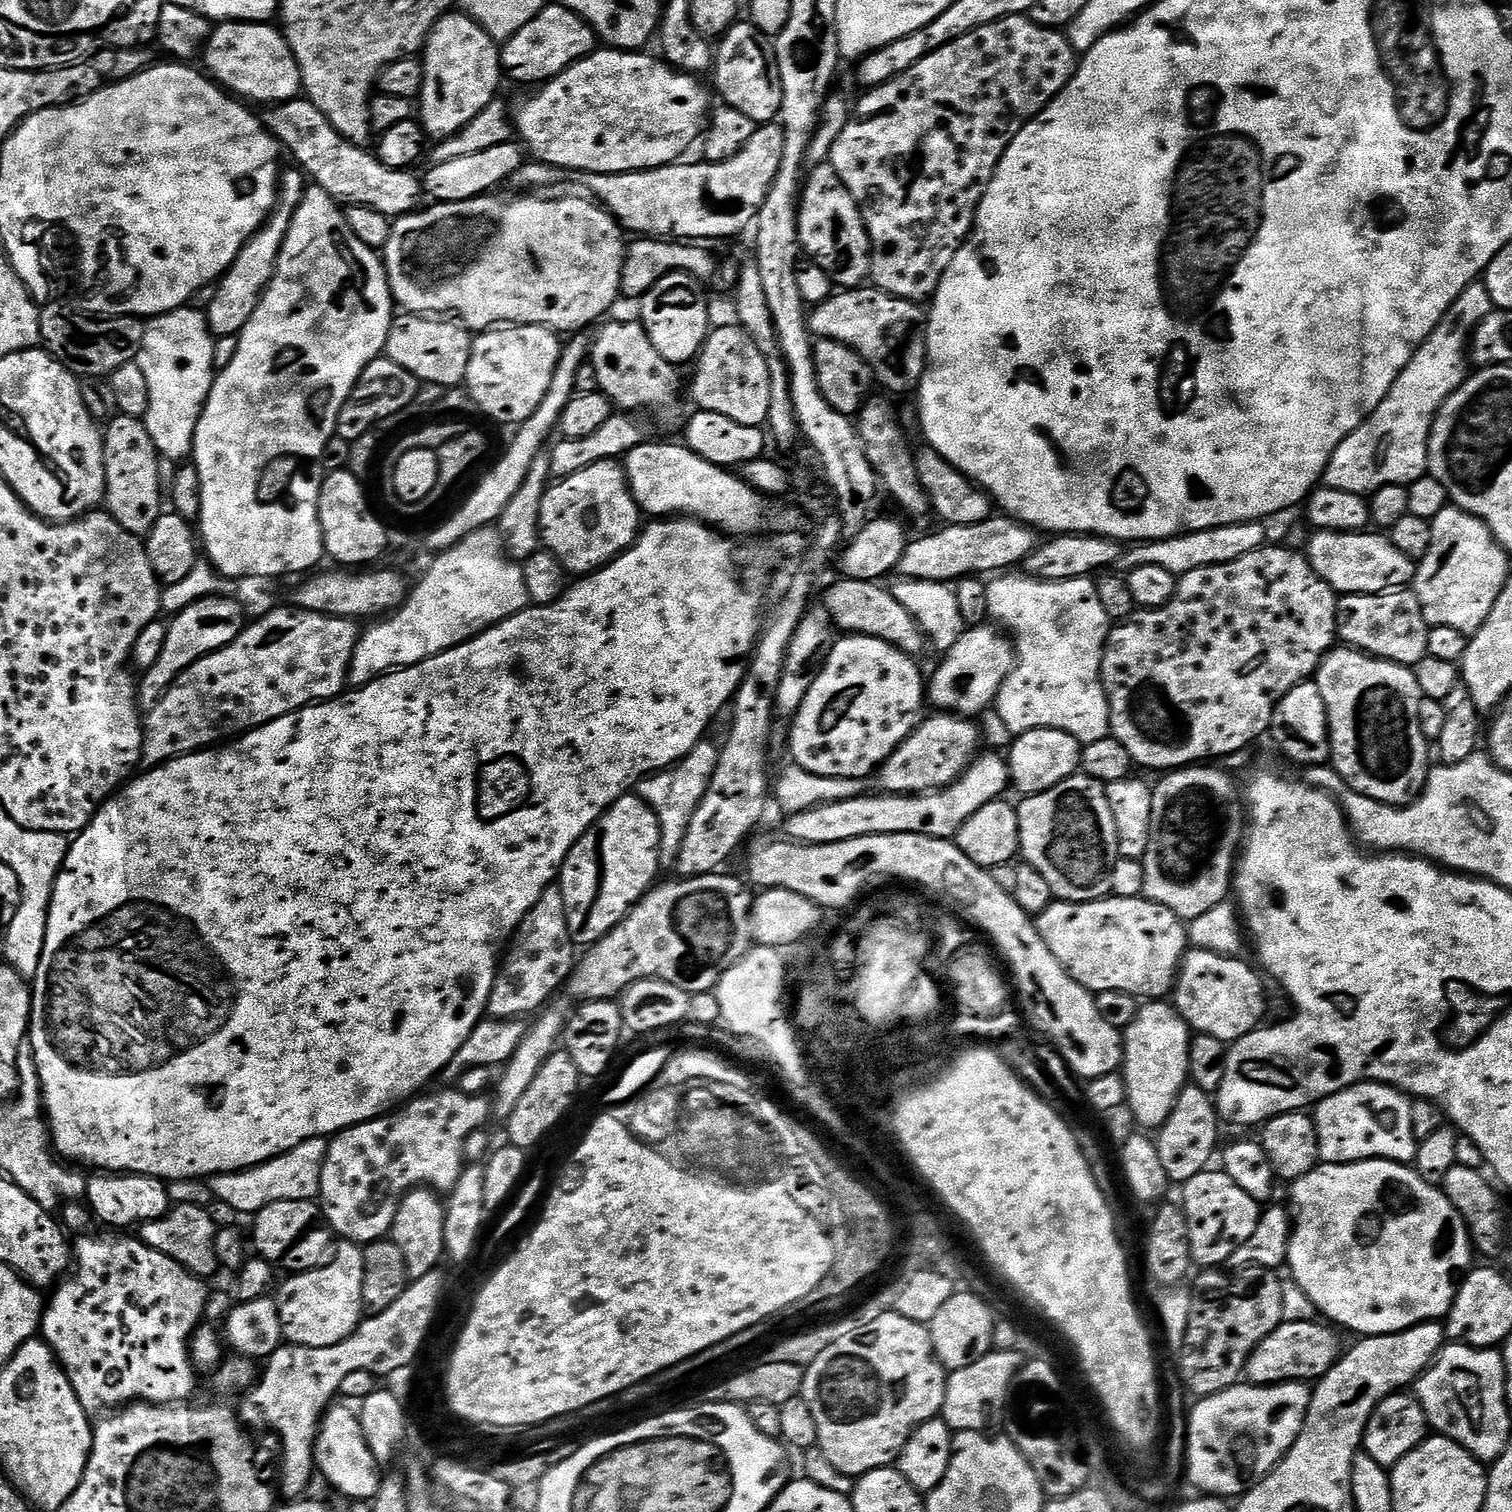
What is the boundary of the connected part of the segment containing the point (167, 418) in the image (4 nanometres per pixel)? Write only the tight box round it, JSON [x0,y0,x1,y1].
[134,306,218,462]

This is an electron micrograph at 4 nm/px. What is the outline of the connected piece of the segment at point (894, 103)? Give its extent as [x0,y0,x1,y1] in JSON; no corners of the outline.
[830,14,1078,301]

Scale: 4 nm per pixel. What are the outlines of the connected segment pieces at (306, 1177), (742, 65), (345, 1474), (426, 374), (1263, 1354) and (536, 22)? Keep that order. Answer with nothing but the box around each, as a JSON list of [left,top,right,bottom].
[[210,1137,328,1214],[714,22,782,126],[315,1406,382,1502],[386,314,473,390],[1246,1320,1342,1384],[500,2,597,86]]

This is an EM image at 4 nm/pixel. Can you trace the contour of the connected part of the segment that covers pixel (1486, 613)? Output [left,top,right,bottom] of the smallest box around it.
[1410,508,1510,634]

